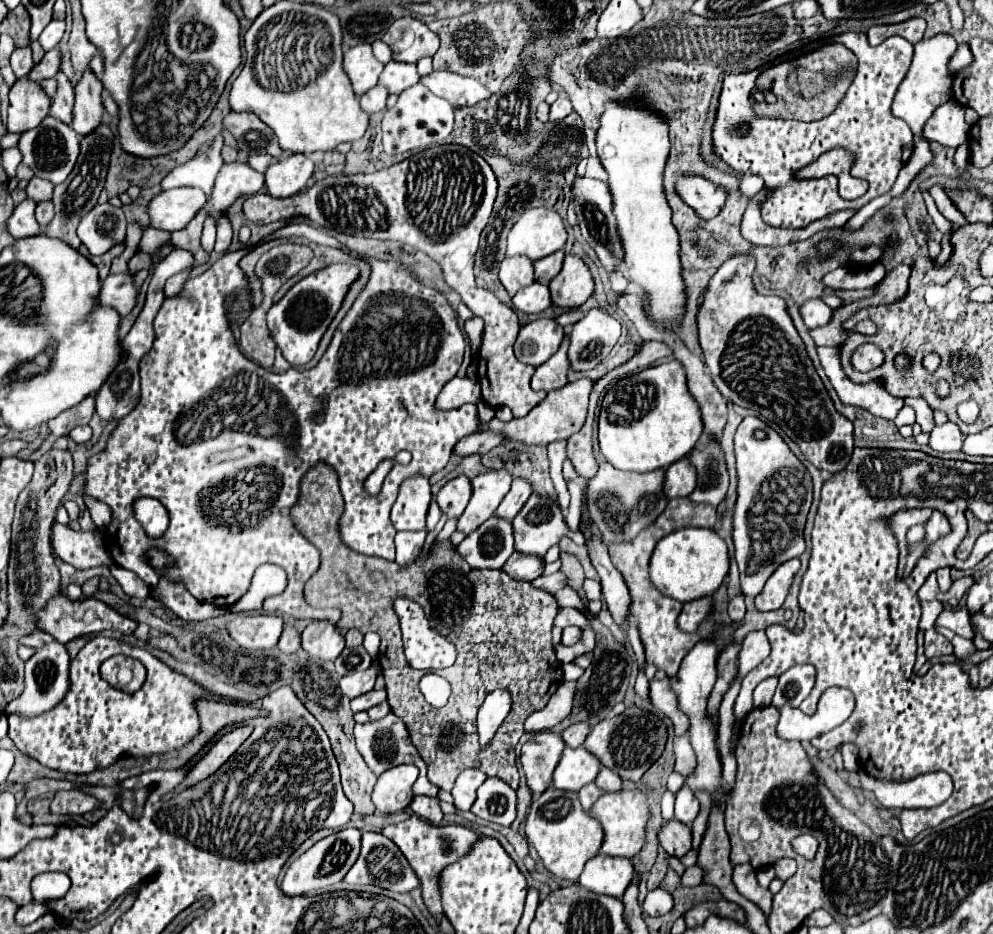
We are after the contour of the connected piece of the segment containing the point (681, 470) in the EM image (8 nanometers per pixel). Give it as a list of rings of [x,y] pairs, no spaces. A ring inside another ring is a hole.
[[[683,457],[665,471],[665,495],[669,499],[689,497],[695,487],[697,487],[697,471],[691,465],[689,457]]]

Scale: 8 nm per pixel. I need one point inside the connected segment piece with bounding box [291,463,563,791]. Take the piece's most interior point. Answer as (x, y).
(501, 627)

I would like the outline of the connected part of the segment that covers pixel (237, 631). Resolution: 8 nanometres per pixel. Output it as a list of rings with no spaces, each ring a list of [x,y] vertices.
[[[241,615],[227,623],[227,633],[245,649],[275,647],[283,631],[283,617],[277,615]]]

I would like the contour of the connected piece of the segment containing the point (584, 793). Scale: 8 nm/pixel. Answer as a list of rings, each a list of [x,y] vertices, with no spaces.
[[[595,783],[585,785],[585,787],[579,791],[579,799],[581,799],[583,809],[585,809],[585,811],[589,811],[589,809],[595,805],[595,801],[597,801],[601,795],[603,795],[603,791],[601,791],[601,789],[599,789]]]

